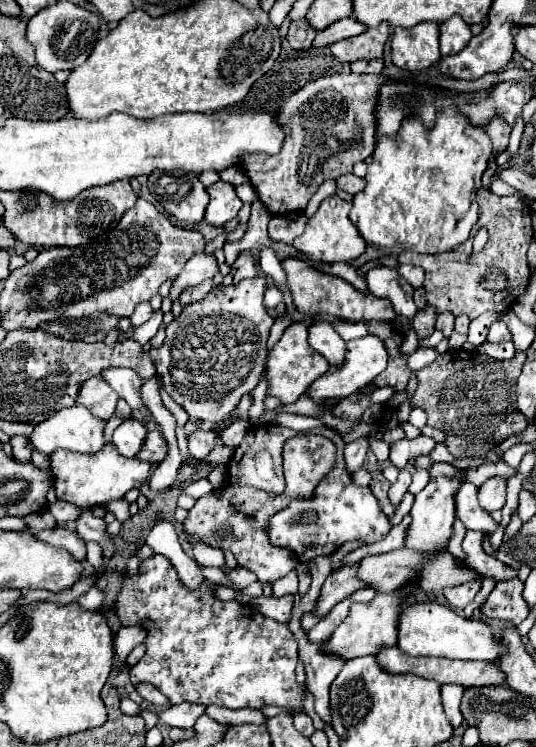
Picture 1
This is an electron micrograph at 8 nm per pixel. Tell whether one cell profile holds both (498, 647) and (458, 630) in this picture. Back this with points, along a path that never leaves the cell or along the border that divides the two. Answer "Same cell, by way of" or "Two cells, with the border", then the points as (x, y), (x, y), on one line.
Same cell, by way of (477, 641)

